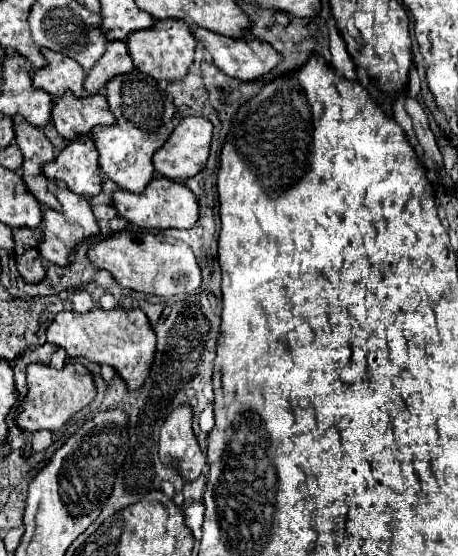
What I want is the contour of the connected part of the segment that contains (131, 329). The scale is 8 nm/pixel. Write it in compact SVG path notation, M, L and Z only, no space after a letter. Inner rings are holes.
M96 307L88 313L60 311L46 329L46 339L58 347L64 347L70 357L84 357L92 363L110 365L130 389L142 387L156 349L156 335L148 323L148 317L142 309L122 309L114 307L104 311Z

